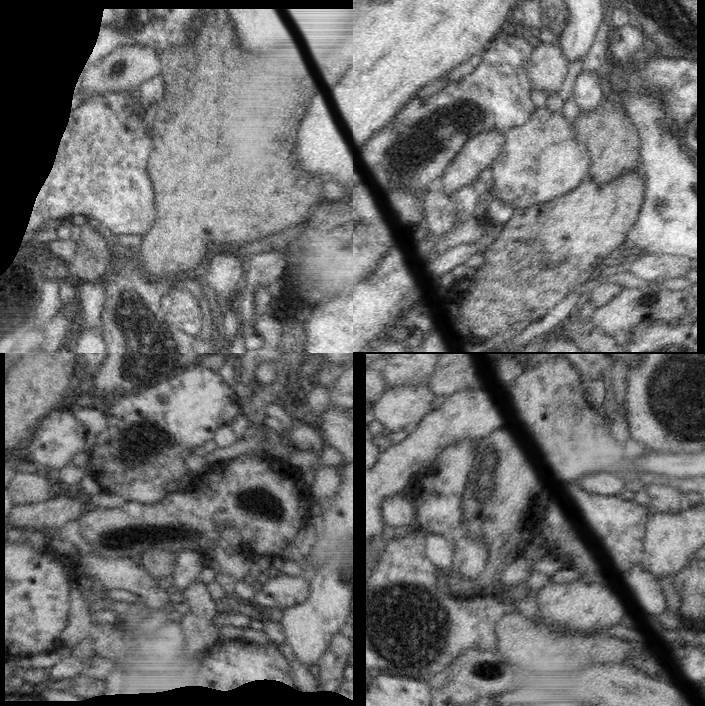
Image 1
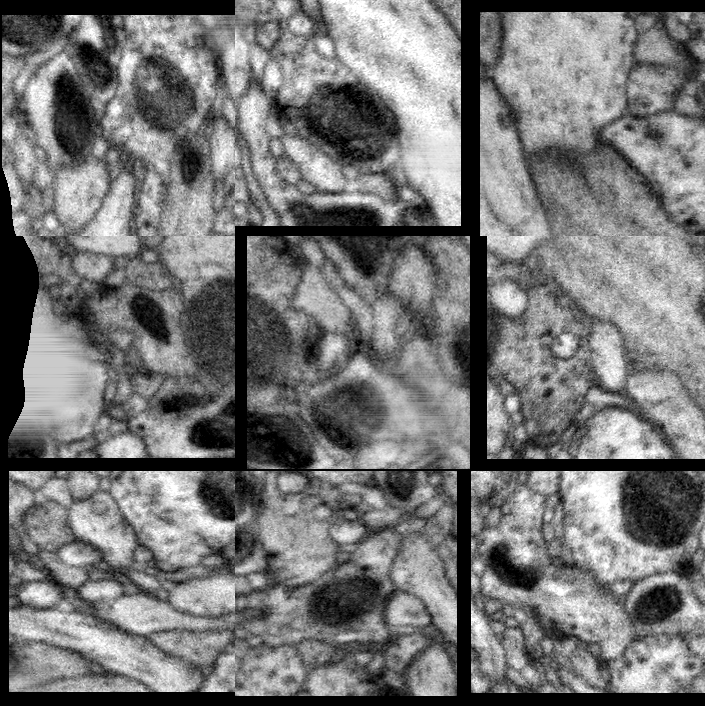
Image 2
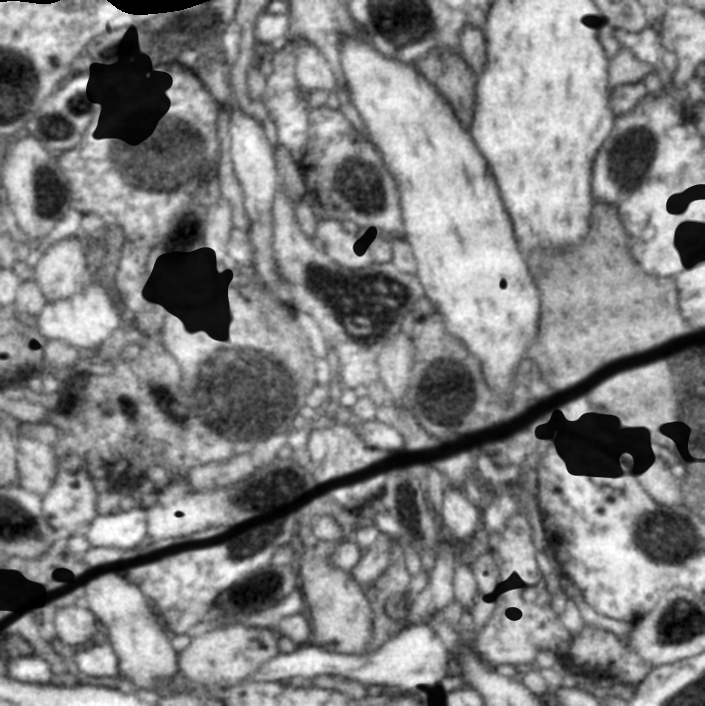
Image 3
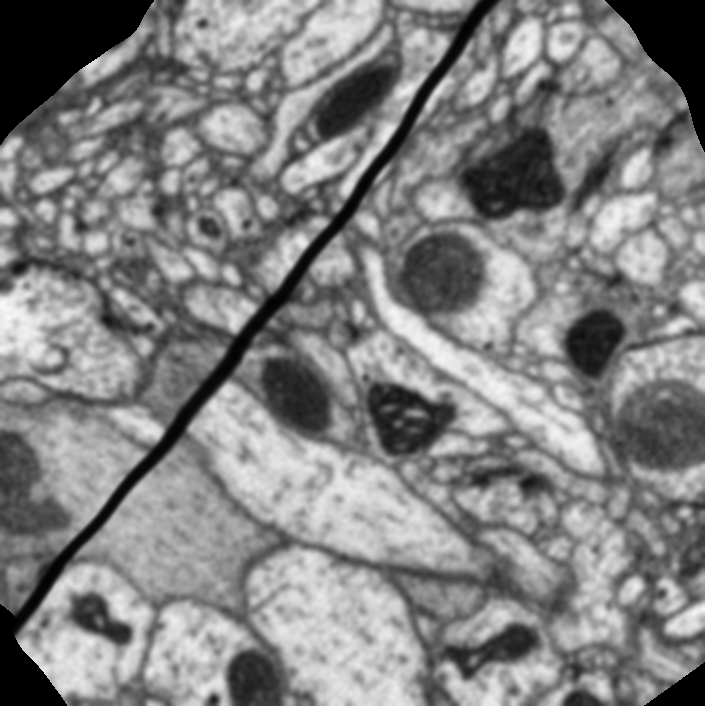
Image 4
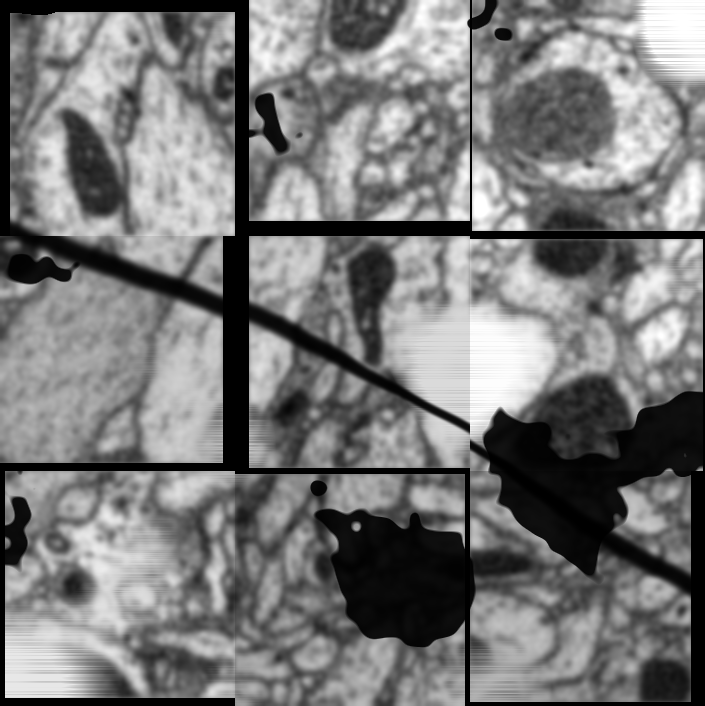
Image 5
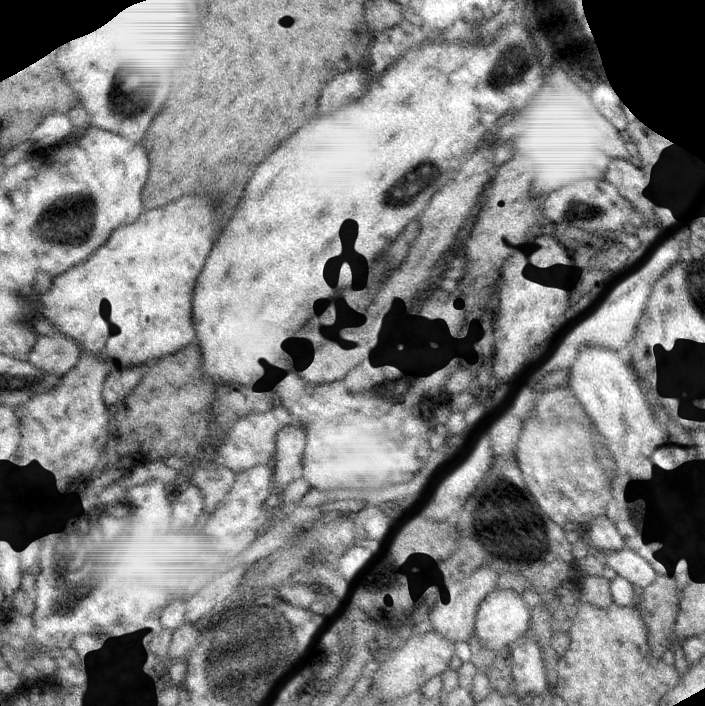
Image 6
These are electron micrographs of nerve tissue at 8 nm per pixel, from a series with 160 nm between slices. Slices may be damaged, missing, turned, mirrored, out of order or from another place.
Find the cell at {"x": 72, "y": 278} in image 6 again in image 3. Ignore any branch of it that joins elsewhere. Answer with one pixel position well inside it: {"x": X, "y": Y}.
{"x": 539, "y": 116}

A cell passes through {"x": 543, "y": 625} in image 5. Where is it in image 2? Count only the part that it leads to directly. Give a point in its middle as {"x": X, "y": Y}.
{"x": 222, "y": 594}

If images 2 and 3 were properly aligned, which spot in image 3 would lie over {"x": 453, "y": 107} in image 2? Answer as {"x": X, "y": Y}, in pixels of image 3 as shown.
{"x": 455, "y": 171}

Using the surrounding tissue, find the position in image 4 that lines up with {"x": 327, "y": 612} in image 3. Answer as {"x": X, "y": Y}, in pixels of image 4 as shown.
{"x": 271, "y": 134}

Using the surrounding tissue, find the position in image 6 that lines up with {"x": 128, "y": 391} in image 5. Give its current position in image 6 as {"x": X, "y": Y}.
{"x": 293, "y": 136}

